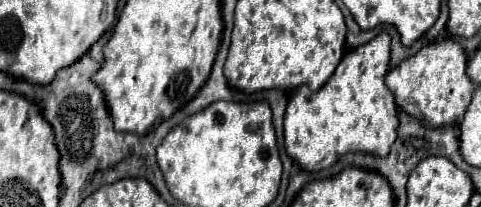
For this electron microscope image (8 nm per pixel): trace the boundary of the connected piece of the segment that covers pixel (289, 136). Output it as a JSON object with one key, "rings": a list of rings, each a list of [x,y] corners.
{"rings":[[[381,32],[371,42],[349,50],[339,62],[333,78],[329,78],[321,90],[311,92],[307,86],[301,86],[291,94],[283,122],[285,150],[305,170],[317,172],[329,168],[347,152],[365,152],[369,156],[389,154],[399,124],[395,98],[385,86],[389,44],[389,34]]]}

